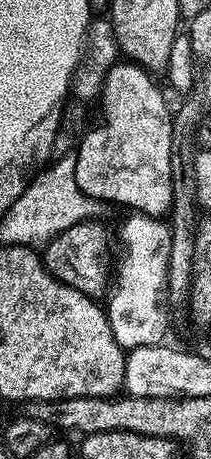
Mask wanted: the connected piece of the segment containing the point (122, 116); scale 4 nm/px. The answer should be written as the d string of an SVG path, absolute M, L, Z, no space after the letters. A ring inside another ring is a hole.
M116 61L109 69L101 96L103 123L80 138L75 176L86 195L104 204L120 203L141 215L163 217L170 212L175 196L171 170L173 111L167 108L162 89L151 79L152 72L130 61Z

